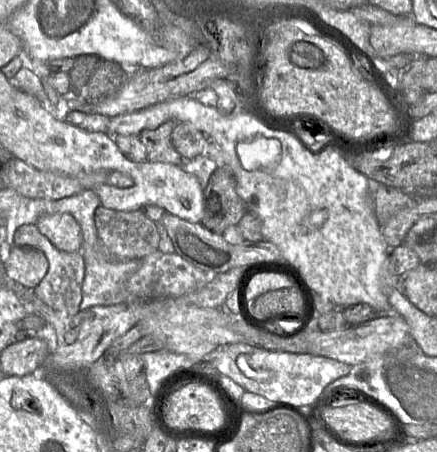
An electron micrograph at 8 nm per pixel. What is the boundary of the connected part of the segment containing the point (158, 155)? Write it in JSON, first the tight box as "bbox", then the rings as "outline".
{"bbox":[137,121,184,166],"outline":[[[166,121],[156,129],[143,130],[137,135],[146,148],[146,158],[149,161],[181,166],[184,159],[171,141],[171,134],[176,123]]]}

